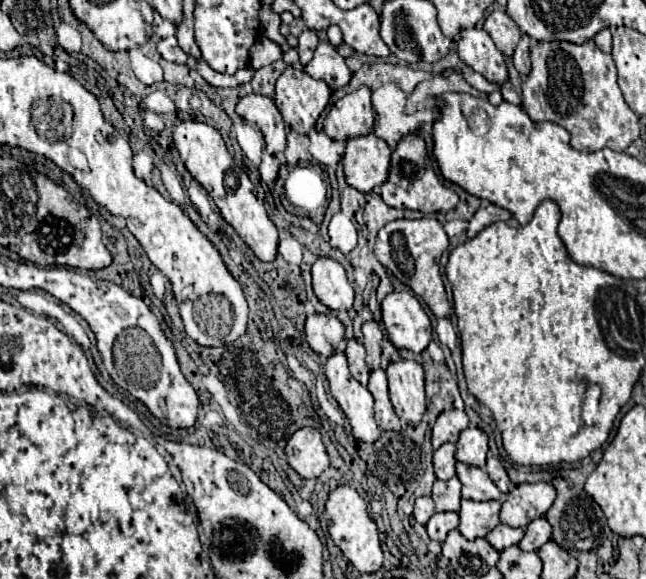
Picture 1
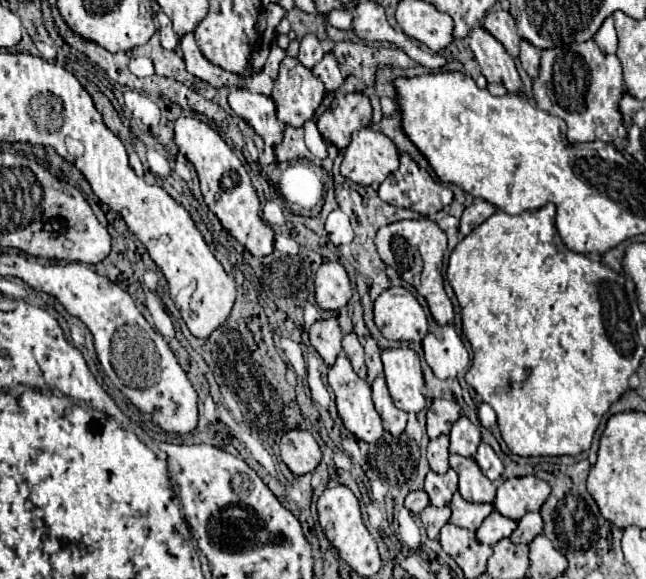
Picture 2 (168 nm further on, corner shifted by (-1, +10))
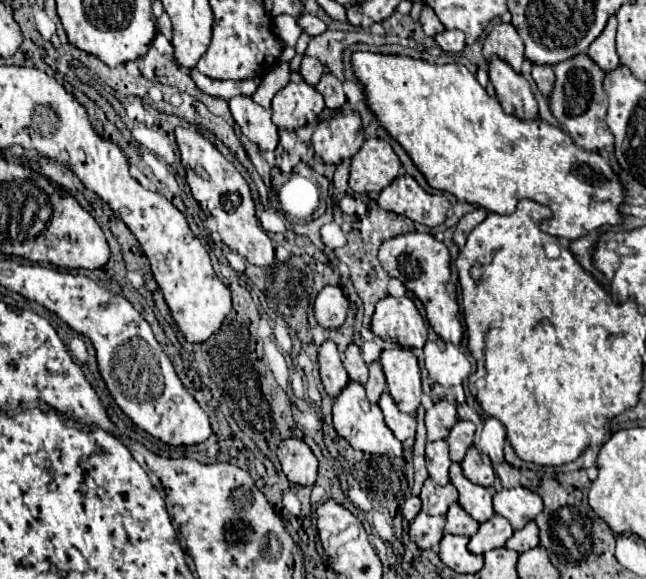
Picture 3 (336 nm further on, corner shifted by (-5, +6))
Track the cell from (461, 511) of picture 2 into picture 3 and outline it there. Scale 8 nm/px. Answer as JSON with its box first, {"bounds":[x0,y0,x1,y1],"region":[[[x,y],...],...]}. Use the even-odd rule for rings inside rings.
{"bounds":[446,502,480,536],"region":[[[454,502],[446,514],[446,532],[448,534],[464,534],[474,536],[478,532],[480,524],[458,504]]]}

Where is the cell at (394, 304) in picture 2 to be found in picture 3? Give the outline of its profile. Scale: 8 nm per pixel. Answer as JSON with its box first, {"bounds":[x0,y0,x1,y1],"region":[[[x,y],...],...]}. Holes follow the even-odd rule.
{"bounds":[372,296,428,348],"region":[[[386,296],[376,304],[372,332],[404,348],[422,348],[428,330],[422,314],[408,296]]]}

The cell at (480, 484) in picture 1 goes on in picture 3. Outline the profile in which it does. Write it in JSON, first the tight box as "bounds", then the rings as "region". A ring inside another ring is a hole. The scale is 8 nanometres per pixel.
{"bounds":[450,462,494,524],"region":[[[452,462],[450,466],[450,482],[458,488],[458,504],[480,524],[490,520],[494,516],[494,508],[492,508],[492,494],[488,492],[488,488],[470,482],[464,472],[460,462]]]}

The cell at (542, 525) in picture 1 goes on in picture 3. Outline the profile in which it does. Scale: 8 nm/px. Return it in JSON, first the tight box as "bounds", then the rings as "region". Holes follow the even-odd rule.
{"bounds":[506,522,540,554],"region":[[[528,522],[522,530],[514,532],[514,536],[506,542],[506,548],[522,554],[522,552],[526,552],[538,544],[540,544],[540,530],[538,530],[536,522]]]}

